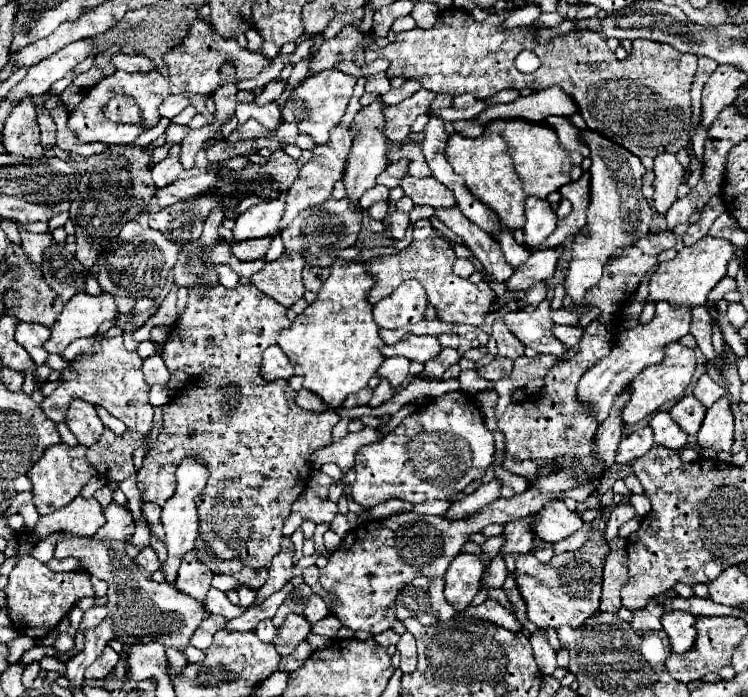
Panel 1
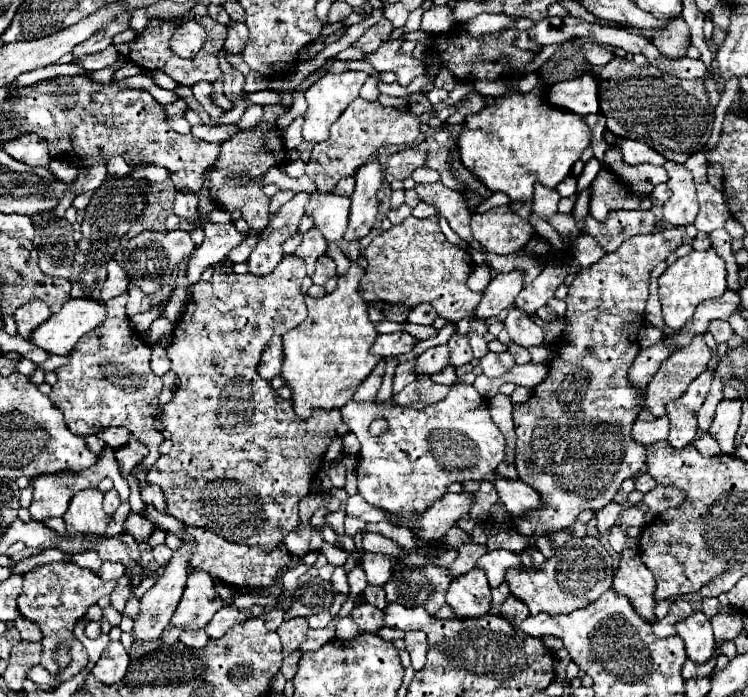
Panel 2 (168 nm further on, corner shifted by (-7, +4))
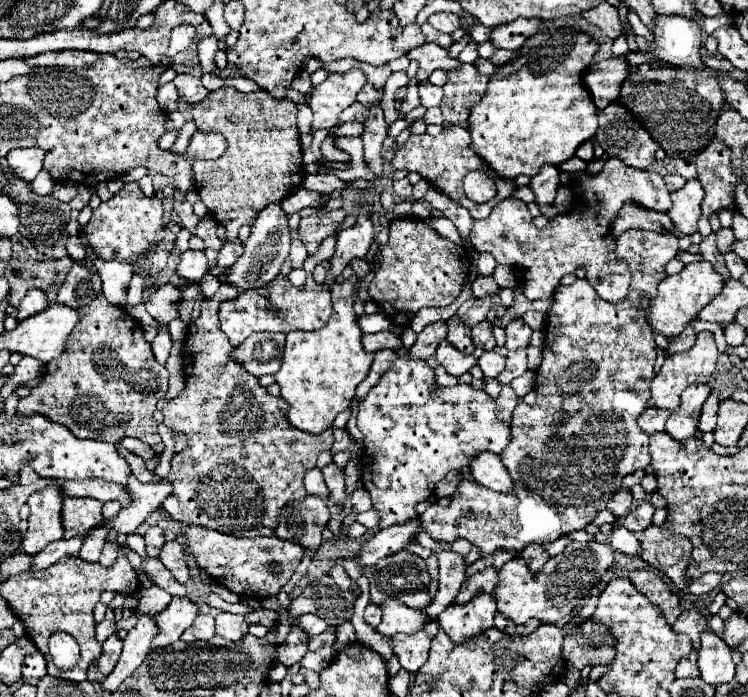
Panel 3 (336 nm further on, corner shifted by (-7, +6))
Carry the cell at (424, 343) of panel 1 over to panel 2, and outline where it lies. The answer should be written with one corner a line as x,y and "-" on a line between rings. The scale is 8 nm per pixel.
407,332
379,334
379,338
371,346
371,352
381,358
385,358
389,354
407,354
411,350
413,350
413,336

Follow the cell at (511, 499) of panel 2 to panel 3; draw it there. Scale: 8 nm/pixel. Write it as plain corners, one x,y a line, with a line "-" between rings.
479,454
473,464
471,464
471,472
475,482
479,482
481,486
487,486
495,492
503,492
509,494
513,490
513,478
509,476
507,468
503,466
501,458
495,454

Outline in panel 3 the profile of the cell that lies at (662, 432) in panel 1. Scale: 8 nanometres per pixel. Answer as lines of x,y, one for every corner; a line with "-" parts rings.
693,384
693,386
687,386
687,390
683,390
679,408
671,412
665,424
665,430
671,438
685,440
697,434
701,406
707,400
709,392
711,388
707,384

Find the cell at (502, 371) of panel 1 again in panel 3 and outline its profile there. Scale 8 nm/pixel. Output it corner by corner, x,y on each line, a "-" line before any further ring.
483,352
483,356
477,360
477,364
481,366
485,376
497,378
505,368
505,358
499,356
497,352

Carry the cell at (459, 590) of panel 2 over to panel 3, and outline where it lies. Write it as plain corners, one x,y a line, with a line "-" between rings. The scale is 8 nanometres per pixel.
475,594
475,598
471,598
471,602
465,602
463,606
449,604
439,614
437,622
453,642
461,644
465,642
465,638
491,628
495,612
497,606
491,594

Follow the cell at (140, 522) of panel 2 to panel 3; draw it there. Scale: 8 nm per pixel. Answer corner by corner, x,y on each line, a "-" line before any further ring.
149,526
149,530
143,534
145,544
147,544
147,556
159,556
161,546
165,544
163,540
163,530
159,526

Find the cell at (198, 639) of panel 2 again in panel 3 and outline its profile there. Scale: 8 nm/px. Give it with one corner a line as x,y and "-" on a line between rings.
199,614
195,622
181,634
183,642
197,642
197,640
211,640
215,636
215,620
209,614

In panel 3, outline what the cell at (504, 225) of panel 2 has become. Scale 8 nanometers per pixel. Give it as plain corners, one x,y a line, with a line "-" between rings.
609,158
597,176
575,172
573,192
575,196
583,196
583,208
575,206
569,214
555,216
541,230
535,228
529,218
517,220
515,198
499,202
485,220
475,220
475,226
471,230
471,244
479,252
491,252
499,264
522,267
521,271
525,274
523,294
527,296
527,300
551,298
565,274
575,272
577,266
585,266
591,286
607,302
619,302
627,296
631,272
615,256
615,238
609,232
611,222
615,220
625,200
633,200
657,212
667,212
671,206
669,190
659,174
635,170
631,166
625,166
619,158

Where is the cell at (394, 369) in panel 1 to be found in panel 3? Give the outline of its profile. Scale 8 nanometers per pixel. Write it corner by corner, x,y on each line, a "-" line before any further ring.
443,340
439,346
437,346
437,352
435,352
435,358
437,358
437,364
443,366
449,374
453,376
461,376
465,372
469,372
477,360
473,356
467,356
467,354
461,354
459,350
455,350
447,340

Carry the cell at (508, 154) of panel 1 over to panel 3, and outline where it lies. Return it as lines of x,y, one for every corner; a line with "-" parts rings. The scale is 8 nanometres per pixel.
549,26
543,32
531,36
523,48
519,48
519,58
511,64
499,68
499,72
513,72
507,78
491,78
485,96
471,108
469,132
471,150
499,176
505,180
515,180
517,176
535,176
545,164
561,166
565,160
573,158
577,148
595,136
599,128
598,113
589,92
581,84
581,74
591,64
597,52
597,40
589,38
571,28

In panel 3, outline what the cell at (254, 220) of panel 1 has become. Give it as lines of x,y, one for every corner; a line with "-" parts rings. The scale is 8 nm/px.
187,250
181,254
177,276
187,280
201,280
207,270
209,270
209,262
205,256
205,250

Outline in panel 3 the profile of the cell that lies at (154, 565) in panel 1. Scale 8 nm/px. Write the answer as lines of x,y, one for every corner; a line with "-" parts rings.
175,540
173,542
165,542
163,550
159,552
159,558
165,564
165,568
169,568
171,572
177,572
177,574
185,572
185,566
187,566
185,548
179,542
175,542

